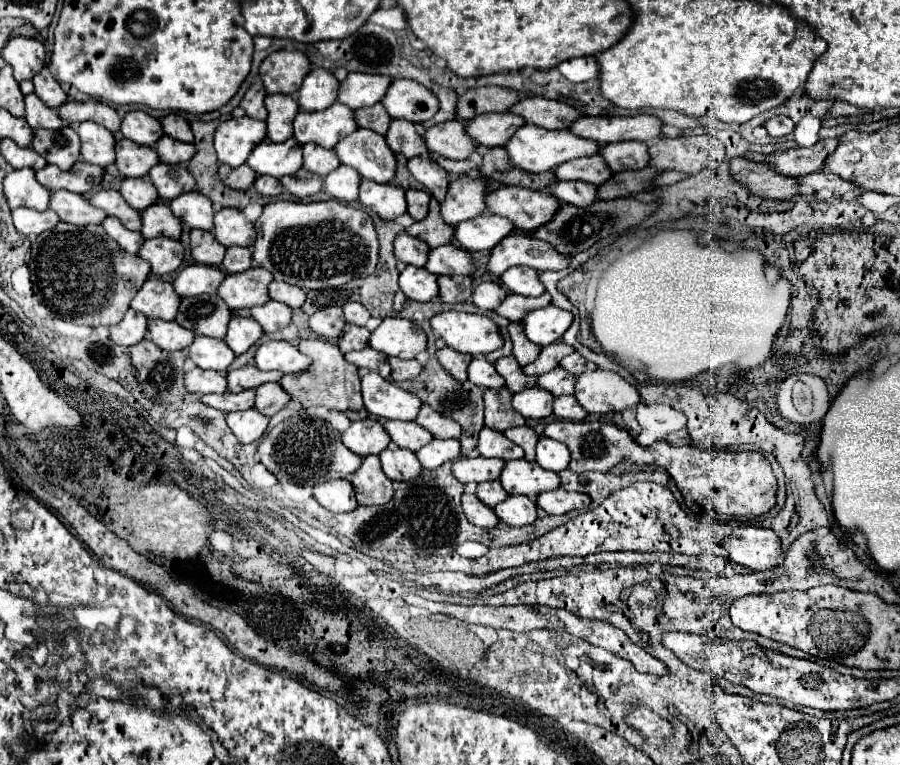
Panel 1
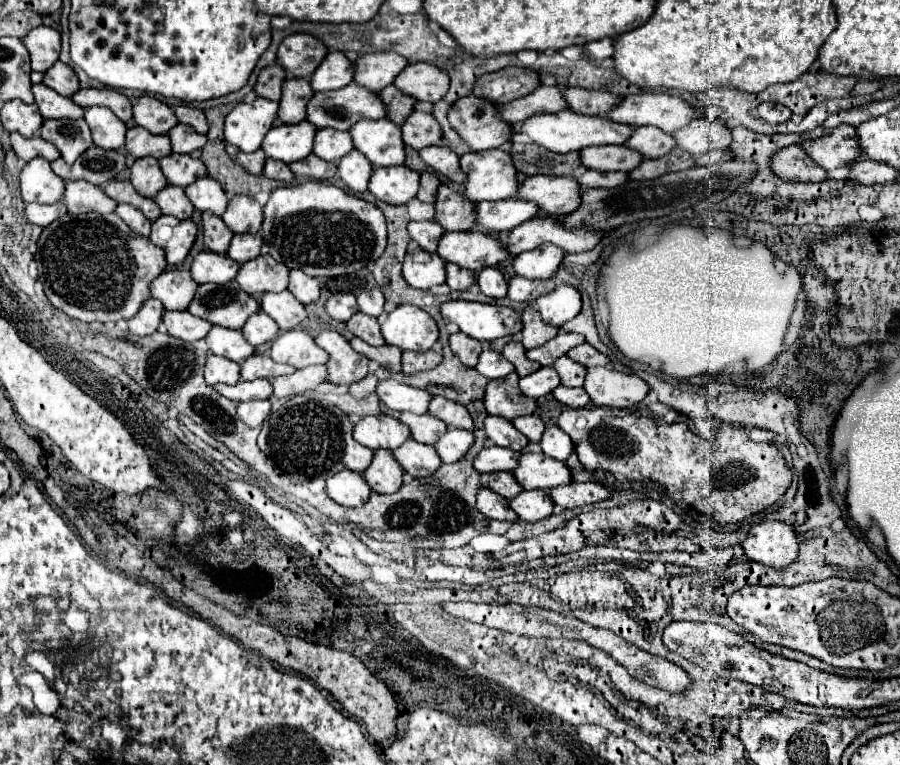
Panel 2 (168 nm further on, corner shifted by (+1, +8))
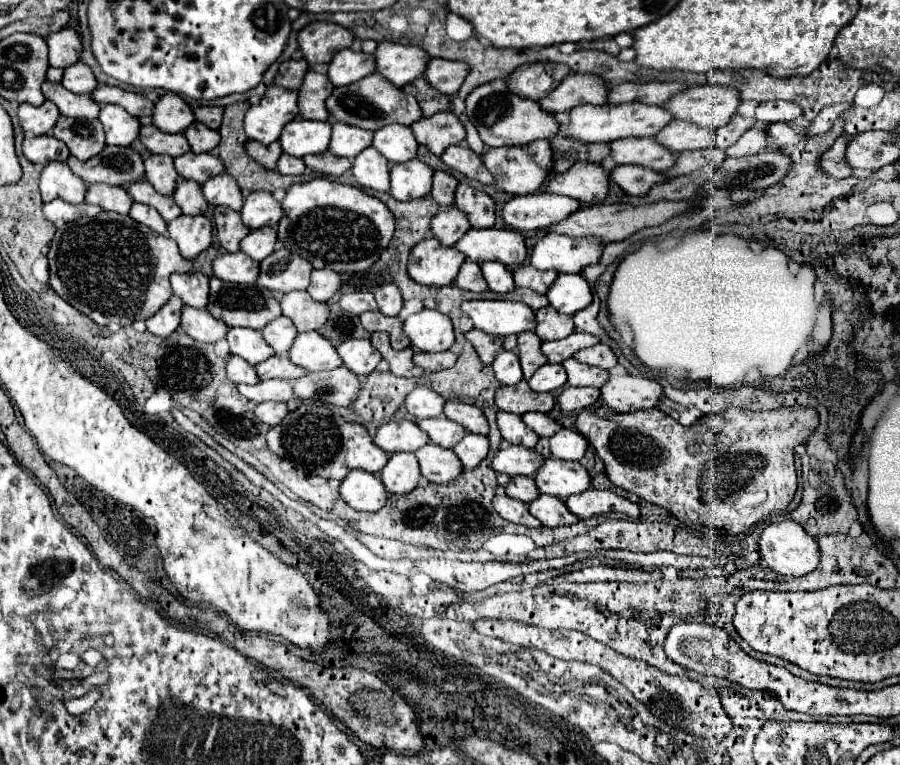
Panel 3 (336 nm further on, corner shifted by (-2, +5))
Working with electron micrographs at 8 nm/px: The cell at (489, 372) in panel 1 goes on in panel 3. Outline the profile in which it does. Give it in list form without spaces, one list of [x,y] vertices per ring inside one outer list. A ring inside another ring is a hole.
[[[501,351],[493,361],[493,371],[503,385],[515,385],[523,379],[519,357],[513,351]]]

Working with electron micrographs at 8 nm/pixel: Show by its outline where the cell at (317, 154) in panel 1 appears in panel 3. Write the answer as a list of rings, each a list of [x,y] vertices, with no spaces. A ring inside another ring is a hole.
[[[333,123],[333,135],[329,151],[339,157],[355,159],[365,147],[373,141],[373,131],[365,131],[361,127],[349,127],[347,123]]]

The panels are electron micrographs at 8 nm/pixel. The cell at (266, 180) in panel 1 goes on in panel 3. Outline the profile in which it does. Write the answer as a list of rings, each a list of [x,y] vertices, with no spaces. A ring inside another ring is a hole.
[[[281,155],[277,171],[283,175],[303,175],[305,173],[305,163],[299,157],[289,157],[289,155]]]

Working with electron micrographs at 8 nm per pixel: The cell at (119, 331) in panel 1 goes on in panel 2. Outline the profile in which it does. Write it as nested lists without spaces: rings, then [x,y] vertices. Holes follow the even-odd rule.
[[[148,298],[142,308],[128,320],[128,332],[136,334],[136,336],[146,336],[146,334],[154,334],[160,320],[162,320],[164,308],[158,300]]]

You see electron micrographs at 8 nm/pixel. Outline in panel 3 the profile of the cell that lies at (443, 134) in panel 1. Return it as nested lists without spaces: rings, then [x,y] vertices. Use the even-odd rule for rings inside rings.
[[[505,79],[489,81],[477,87],[467,97],[467,115],[477,125],[477,131],[485,145],[507,147],[507,145],[527,145],[537,139],[551,139],[559,131],[559,121],[553,113],[547,113],[539,101],[519,97],[509,91]]]

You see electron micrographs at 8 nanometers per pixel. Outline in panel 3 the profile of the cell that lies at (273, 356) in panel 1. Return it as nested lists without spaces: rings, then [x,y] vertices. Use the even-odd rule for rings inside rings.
[[[317,331],[299,333],[291,351],[289,359],[305,367],[307,371],[321,371],[321,369],[337,369],[343,365],[341,357],[337,355],[337,349],[331,345],[329,339],[325,339]]]

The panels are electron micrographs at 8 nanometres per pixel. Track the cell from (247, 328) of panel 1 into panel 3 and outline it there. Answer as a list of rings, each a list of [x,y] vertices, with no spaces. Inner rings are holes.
[[[279,317],[263,329],[263,337],[275,349],[275,353],[283,357],[289,353],[289,347],[297,337],[297,329],[293,327],[293,321],[289,317]]]

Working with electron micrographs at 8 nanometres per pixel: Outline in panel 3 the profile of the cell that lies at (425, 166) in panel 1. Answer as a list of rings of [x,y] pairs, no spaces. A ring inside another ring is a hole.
[[[451,145],[445,149],[445,153],[441,155],[441,159],[461,171],[463,175],[477,179],[481,183],[493,183],[493,175],[489,175],[489,171],[485,171],[485,163],[481,163],[481,155],[471,151],[467,145]]]

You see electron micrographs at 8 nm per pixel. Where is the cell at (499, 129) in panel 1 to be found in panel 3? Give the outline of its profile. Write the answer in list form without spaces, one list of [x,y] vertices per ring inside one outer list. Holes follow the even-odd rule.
[[[567,75],[557,89],[553,89],[545,99],[541,99],[541,107],[551,113],[571,111],[577,105],[603,105],[607,103],[609,85],[599,75]]]

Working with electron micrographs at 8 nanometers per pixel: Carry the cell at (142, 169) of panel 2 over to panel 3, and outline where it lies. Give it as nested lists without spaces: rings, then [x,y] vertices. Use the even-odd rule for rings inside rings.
[[[149,155],[145,159],[145,177],[161,195],[173,195],[177,179],[179,179],[173,167],[173,157]]]

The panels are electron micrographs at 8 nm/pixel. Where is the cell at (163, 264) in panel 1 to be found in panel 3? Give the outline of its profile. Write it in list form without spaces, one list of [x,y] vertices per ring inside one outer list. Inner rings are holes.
[[[181,215],[167,223],[169,237],[177,241],[183,257],[193,259],[205,251],[213,241],[213,223],[205,215]]]

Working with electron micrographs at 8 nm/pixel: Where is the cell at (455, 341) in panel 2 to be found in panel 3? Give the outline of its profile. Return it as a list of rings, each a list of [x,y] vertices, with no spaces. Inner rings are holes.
[[[471,329],[465,337],[473,343],[473,347],[477,349],[477,353],[485,365],[491,365],[495,355],[503,349],[503,337],[485,335],[483,331],[477,331],[477,329]]]

